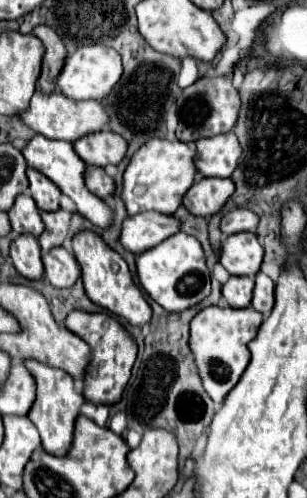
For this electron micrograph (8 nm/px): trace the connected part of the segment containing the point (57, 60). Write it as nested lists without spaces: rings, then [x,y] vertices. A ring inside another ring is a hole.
[[[39,25],[39,27],[35,27],[33,35],[39,37],[41,43],[45,45],[45,49],[47,49],[47,53],[43,57],[43,71],[41,71],[41,77],[39,77],[39,87],[41,87],[43,93],[49,95],[49,93],[55,91],[55,79],[57,79],[59,71],[63,69],[67,51],[65,51],[63,41],[57,37],[57,33],[51,27]]]

